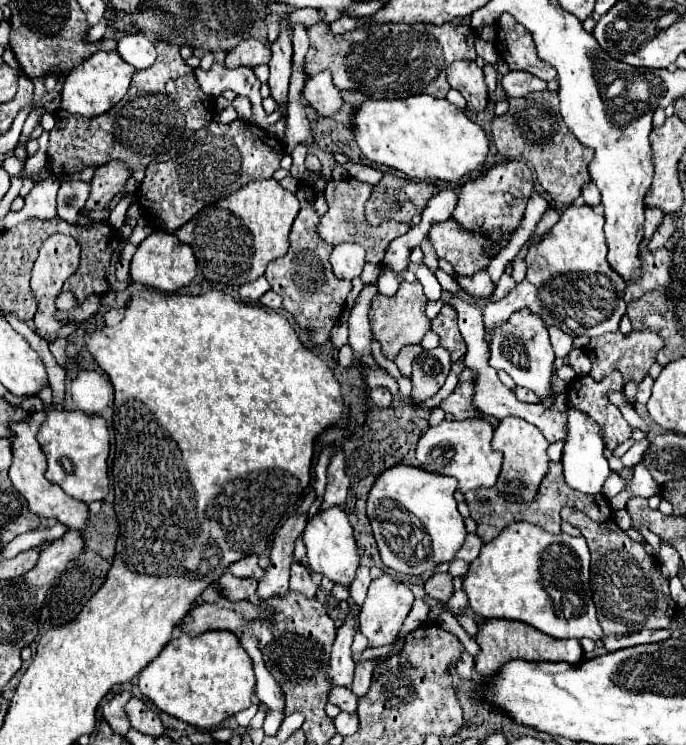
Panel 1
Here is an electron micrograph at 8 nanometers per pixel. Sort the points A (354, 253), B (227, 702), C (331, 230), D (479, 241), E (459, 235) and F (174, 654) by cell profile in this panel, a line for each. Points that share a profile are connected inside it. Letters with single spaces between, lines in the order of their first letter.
A
B F
C
D E

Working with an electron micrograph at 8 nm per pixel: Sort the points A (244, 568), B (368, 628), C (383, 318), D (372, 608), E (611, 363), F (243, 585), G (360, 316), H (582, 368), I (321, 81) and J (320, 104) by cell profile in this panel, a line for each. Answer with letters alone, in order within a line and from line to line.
A
B D
C
E
F
G
H
I J

